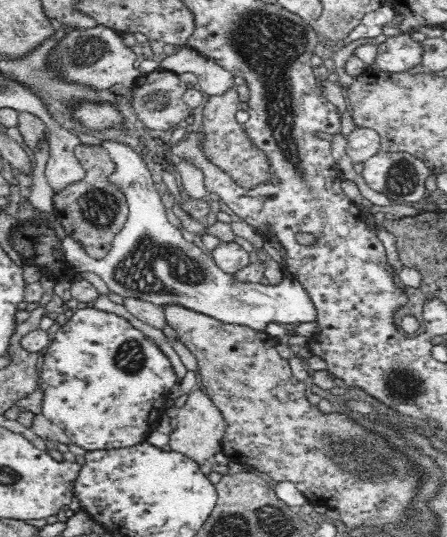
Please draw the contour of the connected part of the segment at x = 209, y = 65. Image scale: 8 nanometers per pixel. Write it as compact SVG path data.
M184 45L181 50L170 56L159 58L158 62L160 69L172 71L174 74L193 73L197 88L209 96L222 95L228 88L236 86L233 73L188 45Z

